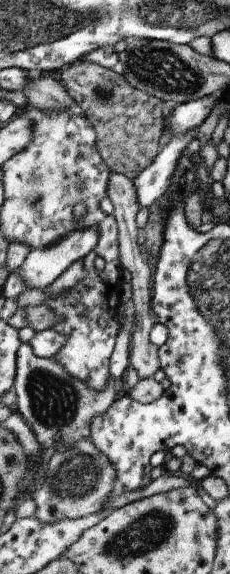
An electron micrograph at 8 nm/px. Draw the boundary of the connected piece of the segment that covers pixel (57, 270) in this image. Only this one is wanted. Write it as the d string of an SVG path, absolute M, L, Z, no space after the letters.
M92 227L73 230L68 237L44 249L32 249L20 270L28 288L44 289L58 280L74 262L85 259L97 246L100 233Z

